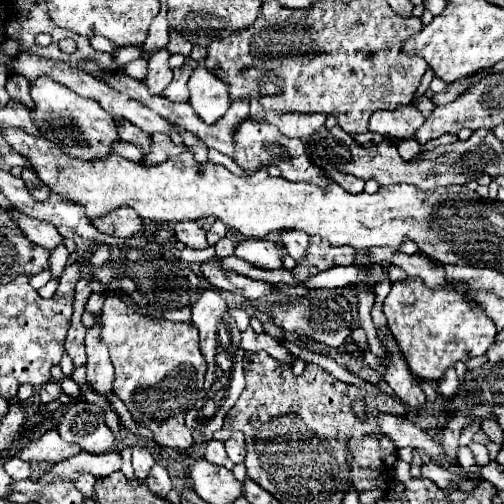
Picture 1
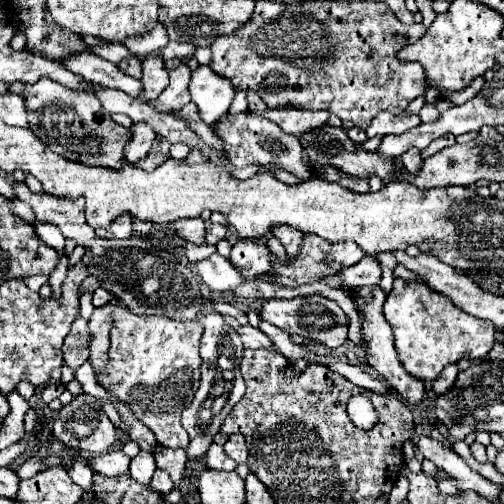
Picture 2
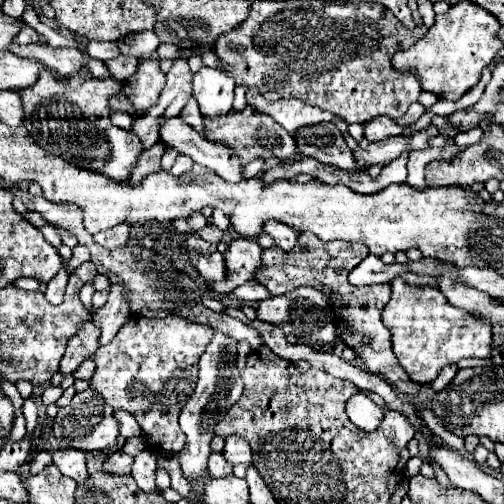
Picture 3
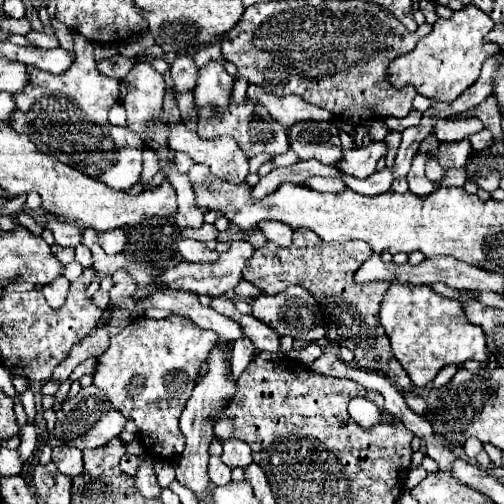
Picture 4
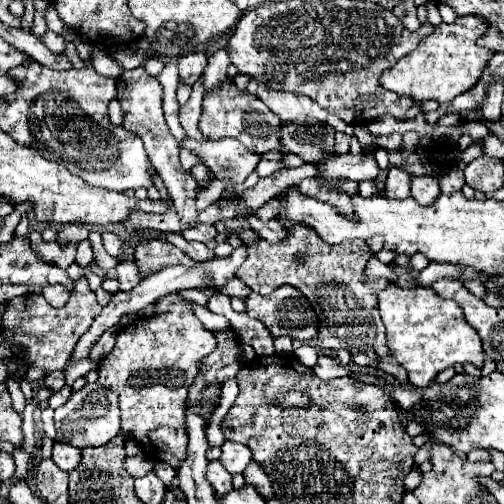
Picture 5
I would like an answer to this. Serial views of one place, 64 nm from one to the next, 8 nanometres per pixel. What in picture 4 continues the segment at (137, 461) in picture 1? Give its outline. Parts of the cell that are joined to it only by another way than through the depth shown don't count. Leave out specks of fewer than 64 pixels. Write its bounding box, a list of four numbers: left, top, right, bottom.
[134,458,162,498]

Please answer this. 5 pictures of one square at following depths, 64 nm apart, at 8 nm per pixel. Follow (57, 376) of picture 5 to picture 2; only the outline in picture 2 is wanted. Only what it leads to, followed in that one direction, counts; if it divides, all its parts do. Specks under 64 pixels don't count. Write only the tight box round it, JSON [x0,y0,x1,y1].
[62,318,92,368]

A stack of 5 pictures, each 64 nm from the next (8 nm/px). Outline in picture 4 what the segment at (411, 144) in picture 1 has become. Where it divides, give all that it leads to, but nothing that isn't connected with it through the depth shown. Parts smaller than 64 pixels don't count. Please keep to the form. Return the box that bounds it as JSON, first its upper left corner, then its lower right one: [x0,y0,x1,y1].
[406,138,472,196]

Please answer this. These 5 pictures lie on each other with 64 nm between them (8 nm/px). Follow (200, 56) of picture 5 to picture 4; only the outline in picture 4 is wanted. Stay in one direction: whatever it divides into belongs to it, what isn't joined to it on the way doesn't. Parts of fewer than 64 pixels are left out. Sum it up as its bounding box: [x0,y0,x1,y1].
[172,56,198,92]

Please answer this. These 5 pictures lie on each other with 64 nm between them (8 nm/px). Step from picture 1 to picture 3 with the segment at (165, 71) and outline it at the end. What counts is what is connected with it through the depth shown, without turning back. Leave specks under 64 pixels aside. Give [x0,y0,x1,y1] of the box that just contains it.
[122,60,166,116]

